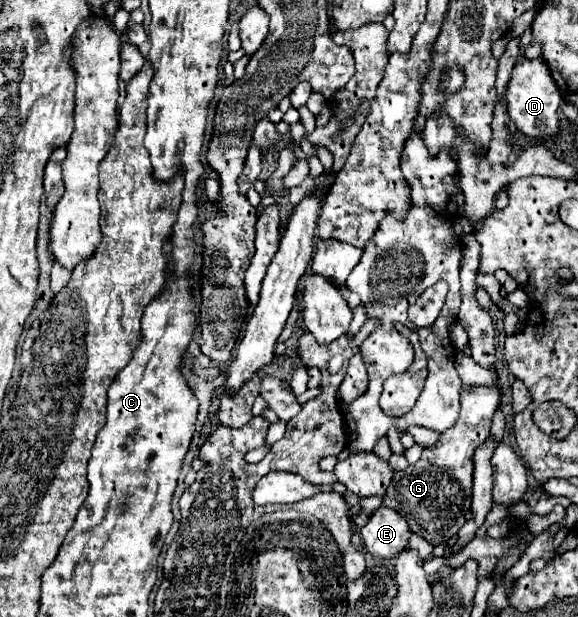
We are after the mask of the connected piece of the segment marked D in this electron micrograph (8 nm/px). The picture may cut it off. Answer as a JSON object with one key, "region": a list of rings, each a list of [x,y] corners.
{"region":[[[538,57],[538,59],[522,59],[514,65],[510,81],[508,81],[508,91],[506,91],[506,101],[508,101],[508,115],[514,119],[516,127],[530,139],[554,139],[558,133],[558,107],[562,101],[562,95],[550,75],[548,63]]]}

